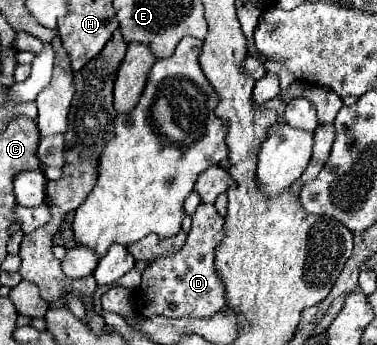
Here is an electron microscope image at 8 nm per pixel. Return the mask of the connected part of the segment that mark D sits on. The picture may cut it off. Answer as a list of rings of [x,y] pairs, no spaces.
[[[198,205],[194,217],[192,217],[192,231],[188,233],[188,239],[184,247],[168,257],[154,259],[142,273],[142,285],[136,293],[136,309],[138,315],[144,319],[166,315],[166,317],[196,317],[196,319],[208,319],[214,317],[218,311],[226,307],[226,287],[220,279],[220,273],[216,271],[216,249],[224,239],[224,223],[226,219],[216,211],[214,205]]]

